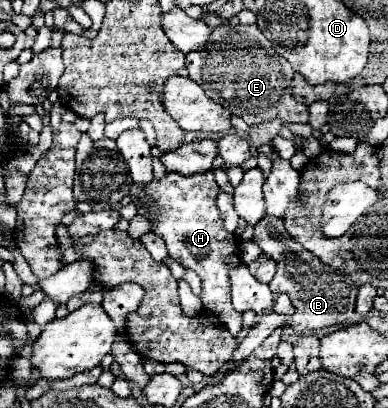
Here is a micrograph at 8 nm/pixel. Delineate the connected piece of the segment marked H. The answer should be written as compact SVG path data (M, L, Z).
M213 172L181 176L167 174L159 182L153 180L151 186L131 184L131 200L137 206L139 214L147 214L147 218L155 218L155 234L161 236L167 244L169 256L177 260L183 268L195 270L203 282L201 302L207 310L215 312L219 320L231 330L231 334L241 332L241 314L231 304L231 284L229 274L239 266L237 248L229 248L229 252L221 254L221 246L239 246L235 234L229 234L223 228L223 218L217 208L219 186L213 178Z

